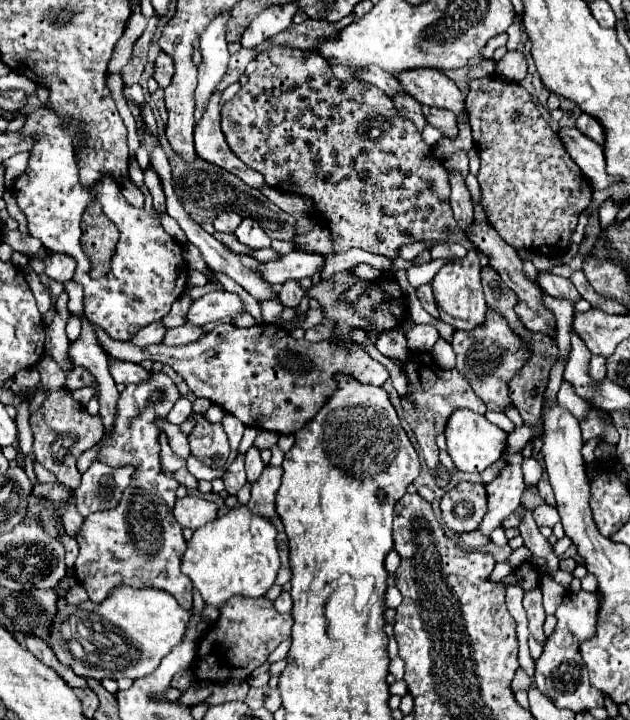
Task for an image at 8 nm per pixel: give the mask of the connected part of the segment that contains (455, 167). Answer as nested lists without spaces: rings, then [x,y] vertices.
[[[456,152],[450,157],[450,160],[444,162],[444,168],[450,174],[458,172],[458,174],[462,174],[466,178],[469,173],[469,158],[465,152]]]

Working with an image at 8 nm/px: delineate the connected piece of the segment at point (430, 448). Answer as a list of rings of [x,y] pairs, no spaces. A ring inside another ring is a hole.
[[[410,352],[410,356],[406,360],[398,360],[398,358],[390,358],[390,360],[408,378],[408,394],[402,396],[404,418],[410,424],[412,432],[416,434],[416,440],[418,440],[418,444],[422,448],[426,466],[432,472],[438,472],[442,468],[442,464],[440,464],[440,458],[438,458],[436,436],[446,432],[446,424],[448,424],[450,414],[456,412],[458,408],[468,408],[472,412],[486,414],[486,404],[476,396],[476,392],[470,388],[466,378],[460,378],[460,374],[456,370],[442,370],[440,366],[428,364],[422,358],[424,356],[418,354],[418,352]]]

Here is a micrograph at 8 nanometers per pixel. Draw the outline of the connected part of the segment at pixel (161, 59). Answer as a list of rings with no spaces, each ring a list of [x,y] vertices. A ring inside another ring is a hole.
[[[160,52],[160,56],[156,58],[156,72],[154,72],[154,80],[158,82],[158,86],[166,88],[172,82],[174,76],[174,62],[170,58],[170,54]]]

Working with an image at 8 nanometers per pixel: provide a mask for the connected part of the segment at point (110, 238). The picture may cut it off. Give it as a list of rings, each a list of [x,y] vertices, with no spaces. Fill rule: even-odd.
[[[98,204],[88,206],[86,216],[82,216],[82,230],[82,244],[86,246],[90,258],[94,258],[94,270],[90,276],[100,278],[106,272],[106,262],[110,260],[110,254],[114,254],[118,230],[114,230],[114,224],[104,216]]]

